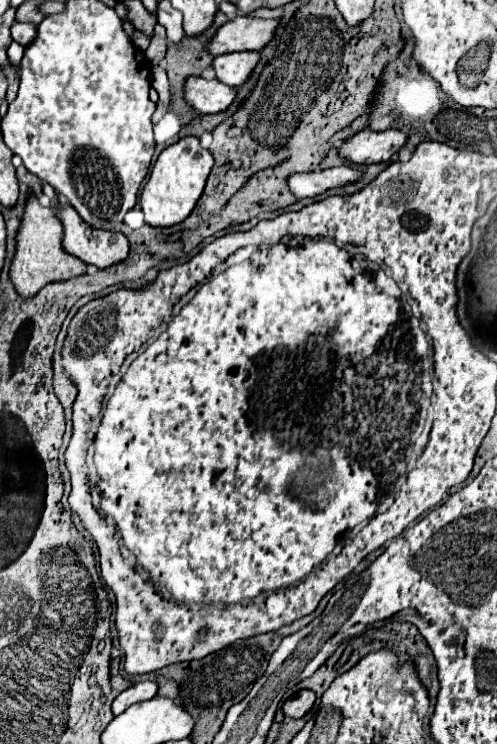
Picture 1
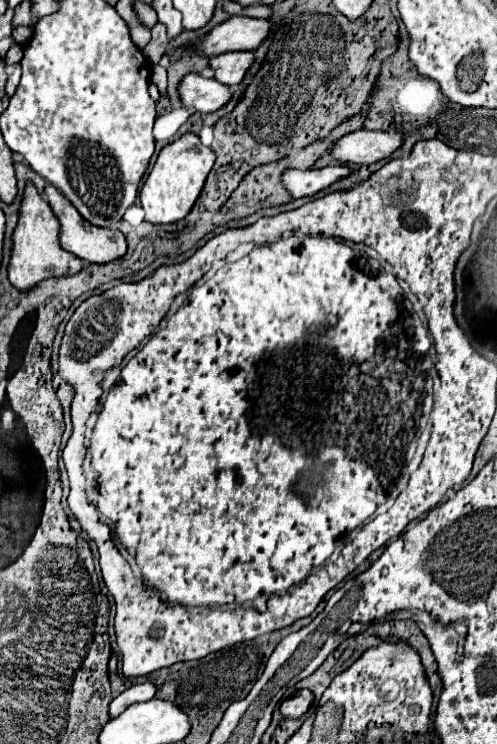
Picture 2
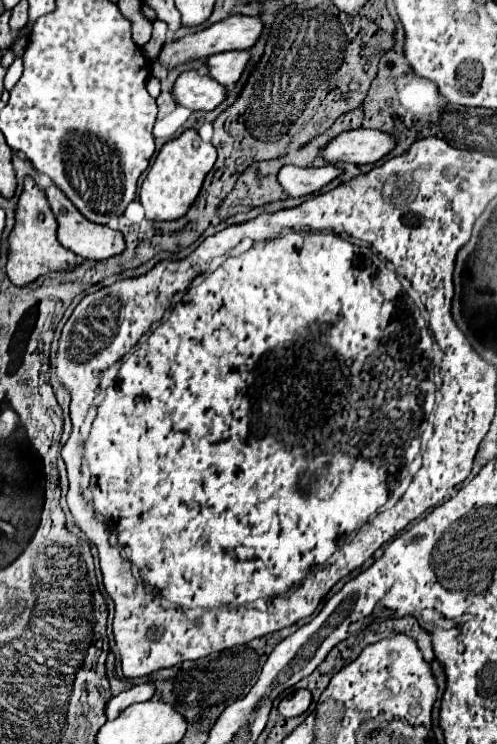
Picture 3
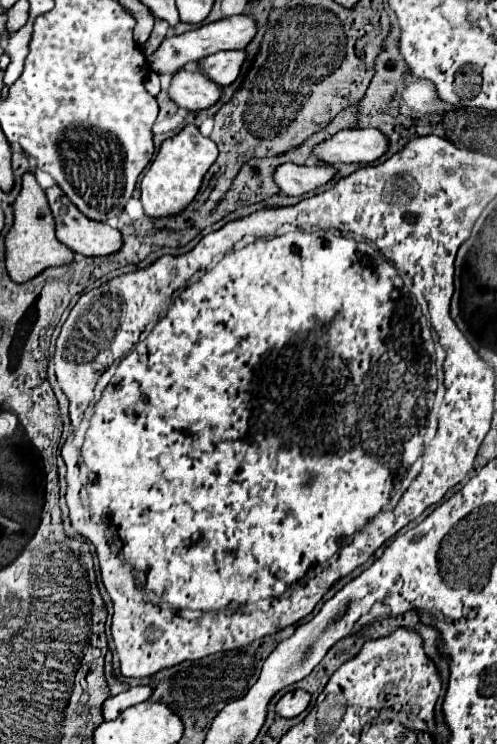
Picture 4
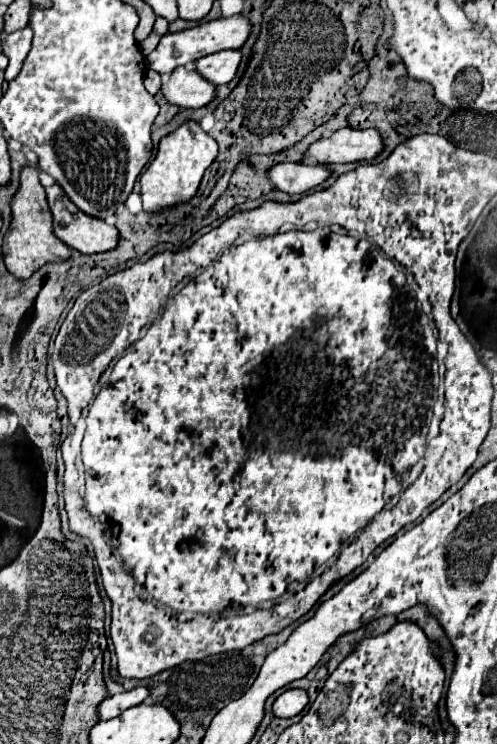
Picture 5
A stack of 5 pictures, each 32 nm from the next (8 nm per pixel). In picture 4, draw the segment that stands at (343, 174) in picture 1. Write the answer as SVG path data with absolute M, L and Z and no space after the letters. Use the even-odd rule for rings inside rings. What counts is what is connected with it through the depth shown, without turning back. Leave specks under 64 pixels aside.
M350 128L340 130L326 142L314 148L314 156L326 164L336 162L360 162L370 164L388 150L388 138L380 130ZM282 164L274 180L286 196L302 196L318 186L330 182L336 176L336 168L332 166L298 166L298 164Z

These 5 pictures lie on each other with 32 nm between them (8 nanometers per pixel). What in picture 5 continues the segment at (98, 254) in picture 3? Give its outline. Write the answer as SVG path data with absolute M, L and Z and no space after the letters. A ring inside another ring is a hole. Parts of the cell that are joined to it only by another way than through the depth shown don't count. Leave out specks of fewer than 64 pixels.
M58 184L46 188L46 196L54 216L54 234L66 246L82 254L108 252L118 246L120 232L104 220L84 216L84 212L72 206L70 198Z

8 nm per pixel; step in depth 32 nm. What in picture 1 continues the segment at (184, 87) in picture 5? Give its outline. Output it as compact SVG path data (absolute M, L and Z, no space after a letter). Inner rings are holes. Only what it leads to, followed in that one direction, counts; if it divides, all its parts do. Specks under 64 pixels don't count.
M198 76L186 82L186 100L198 114L226 112L236 98L236 88L222 84L220 80L204 80Z

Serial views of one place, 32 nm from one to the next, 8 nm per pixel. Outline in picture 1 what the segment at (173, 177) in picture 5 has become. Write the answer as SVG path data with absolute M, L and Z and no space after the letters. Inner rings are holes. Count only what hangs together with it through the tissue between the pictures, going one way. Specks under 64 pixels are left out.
M188 136L178 140L176 144L168 146L166 150L162 150L162 154L158 156L150 180L146 182L142 194L140 194L140 208L146 216L146 224L148 226L156 226L156 228L170 228L176 226L180 222L184 222L190 212L194 210L198 198L202 196L202 190L206 186L206 178L212 170L214 158L208 150L204 150L198 142L198 138Z

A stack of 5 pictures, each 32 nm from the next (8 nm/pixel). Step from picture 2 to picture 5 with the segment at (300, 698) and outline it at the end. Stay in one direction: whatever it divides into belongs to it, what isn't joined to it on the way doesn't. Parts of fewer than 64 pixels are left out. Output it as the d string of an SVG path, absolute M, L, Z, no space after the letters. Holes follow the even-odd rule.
M286 690L282 696L278 696L272 710L274 716L278 718L292 718L300 714L306 708L306 704L308 704L308 694L304 690Z

